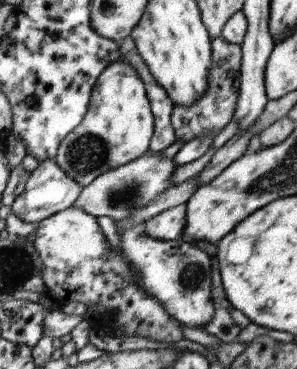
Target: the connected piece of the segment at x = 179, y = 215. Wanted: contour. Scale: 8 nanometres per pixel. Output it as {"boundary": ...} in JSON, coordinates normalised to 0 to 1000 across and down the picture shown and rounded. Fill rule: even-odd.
{"boundary":[[[606,553],[481,599],[485,634],[515,650],[572,653],[609,645],[620,575],[623,556]]]}

